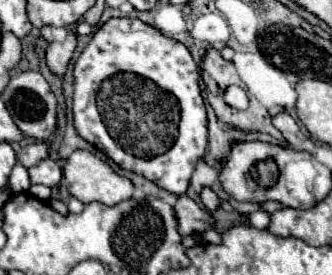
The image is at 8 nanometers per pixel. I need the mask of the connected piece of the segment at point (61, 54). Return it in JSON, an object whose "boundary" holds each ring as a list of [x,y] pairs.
{"boundary":[[[69,32],[67,38],[63,42],[51,42],[45,50],[45,60],[47,60],[47,66],[51,72],[55,72],[57,76],[63,76],[65,70],[67,70],[67,64],[71,60],[71,54],[77,46],[77,40],[75,40],[75,34]]]}

